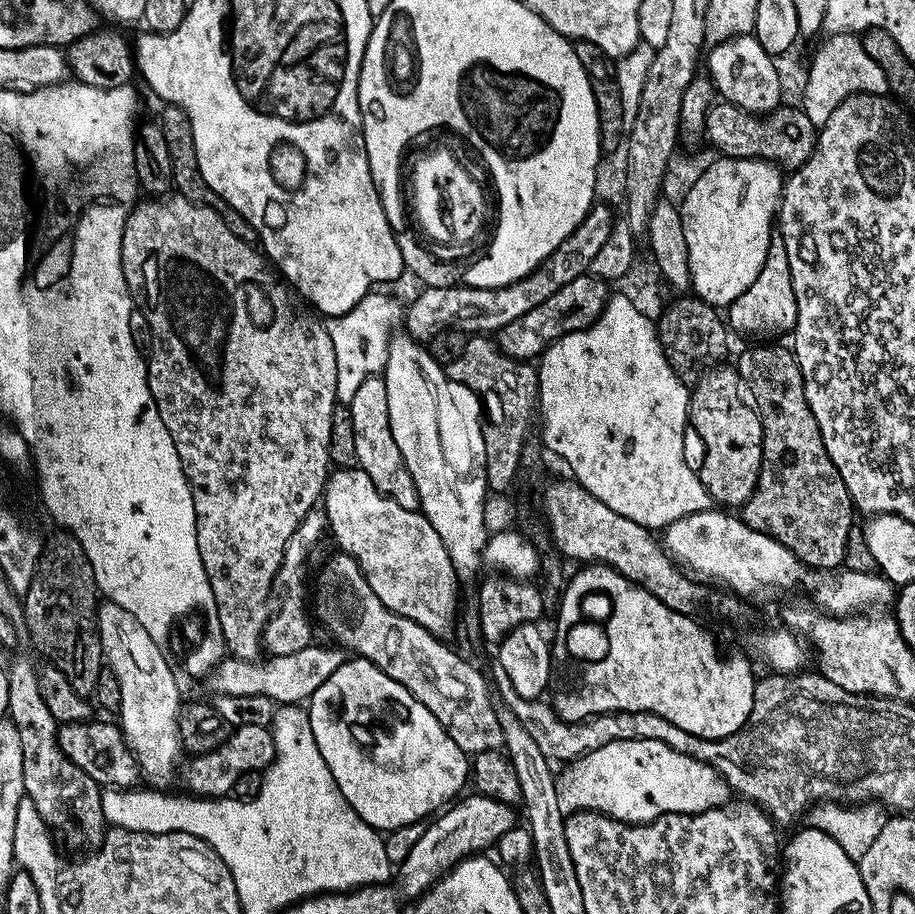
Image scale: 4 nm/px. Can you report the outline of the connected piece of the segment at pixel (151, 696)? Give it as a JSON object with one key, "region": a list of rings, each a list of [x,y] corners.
{"region":[[[111,602],[97,607],[96,629],[100,635],[103,663],[114,672],[121,687],[118,723],[124,740],[136,758],[141,777],[149,785],[168,786],[178,776],[176,763],[182,757],[178,734],[178,710],[182,697],[176,676],[164,657],[165,649],[142,630],[142,622],[138,622],[130,610],[122,610],[122,606]]]}

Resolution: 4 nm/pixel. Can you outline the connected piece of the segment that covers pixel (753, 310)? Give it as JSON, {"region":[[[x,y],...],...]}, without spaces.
{"region":[[[776,238],[768,247],[766,262],[758,278],[754,278],[748,289],[733,304],[728,305],[726,323],[735,335],[737,332],[740,336],[784,338],[795,329],[797,318],[798,306],[794,298],[794,282],[790,278],[790,258],[786,258],[784,241]]]}

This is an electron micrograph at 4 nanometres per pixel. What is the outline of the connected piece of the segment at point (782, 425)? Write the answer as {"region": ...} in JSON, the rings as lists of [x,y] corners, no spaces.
{"region":[[[764,342],[761,348],[748,348],[740,356],[740,364],[738,363],[738,371],[740,377],[748,383],[754,398],[756,399],[756,408],[760,411],[760,421],[762,422],[762,430],[764,431],[764,453],[762,454],[762,462],[760,463],[760,477],[756,483],[754,494],[745,504],[742,505],[742,519],[744,523],[749,524],[754,530],[765,532],[772,539],[782,542],[799,558],[799,560],[808,565],[812,570],[836,570],[843,565],[844,555],[846,554],[846,538],[850,534],[850,530],[854,526],[852,514],[854,515],[854,507],[850,494],[847,492],[846,486],[843,484],[839,471],[835,468],[834,462],[830,460],[830,454],[827,453],[826,446],[823,445],[822,434],[819,432],[818,422],[815,421],[814,414],[808,405],[806,398],[806,390],[804,389],[804,379],[802,378],[802,370],[796,361],[796,354],[791,347],[782,345],[780,342]]]}

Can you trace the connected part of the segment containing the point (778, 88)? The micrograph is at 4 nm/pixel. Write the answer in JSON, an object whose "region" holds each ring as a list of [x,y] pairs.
{"region":[[[749,34],[747,36],[736,36],[734,39],[724,40],[720,44],[713,45],[709,49],[709,51],[711,51],[709,56],[708,56],[708,53],[706,56],[706,62],[707,62],[707,58],[708,58],[708,69],[706,69],[706,70],[707,70],[707,73],[709,74],[709,77],[711,78],[711,80],[713,82],[713,87],[715,88],[715,91],[719,95],[720,95],[720,93],[722,94],[721,99],[723,101],[726,101],[727,103],[730,103],[730,104],[734,104],[734,105],[738,106],[739,108],[742,108],[742,109],[746,110],[747,112],[754,113],[756,115],[764,115],[767,112],[772,112],[773,109],[775,109],[781,105],[781,102],[783,101],[783,100],[781,100],[781,98],[782,98],[782,80],[780,78],[780,74],[779,74],[778,68],[776,66],[777,61],[771,55],[769,55],[769,53],[766,50],[763,50],[761,44],[757,42],[755,35]]]}

